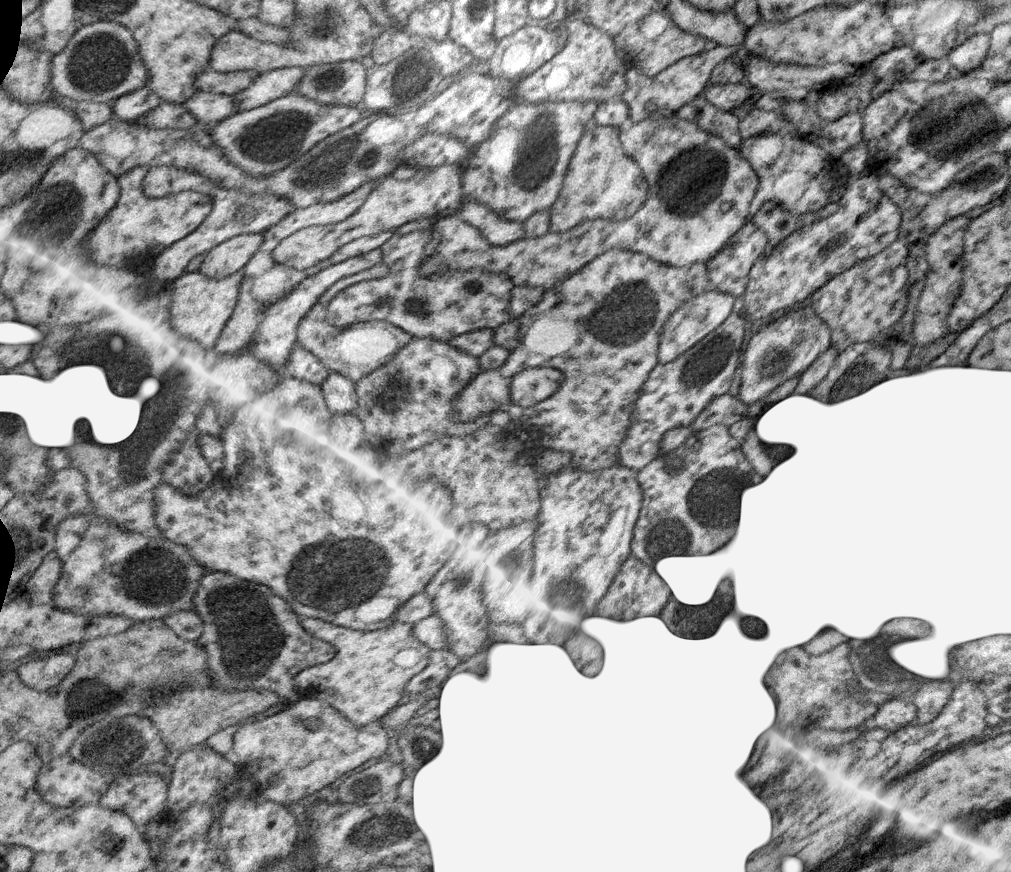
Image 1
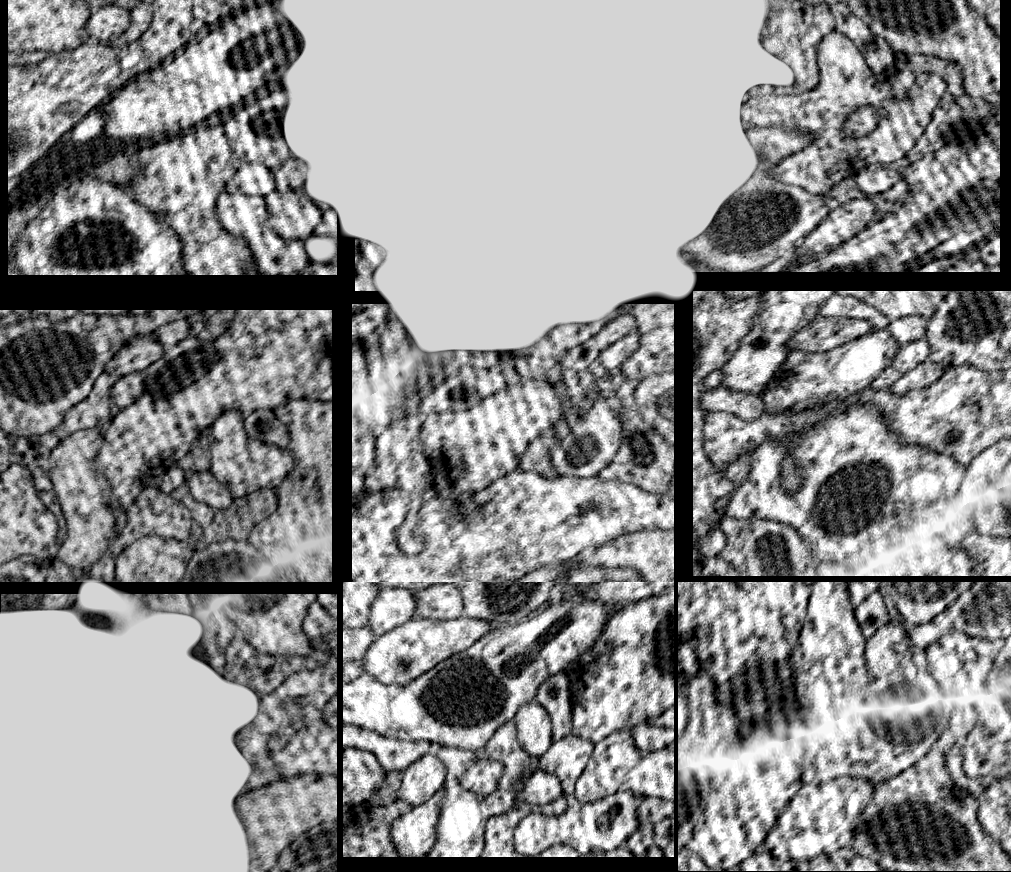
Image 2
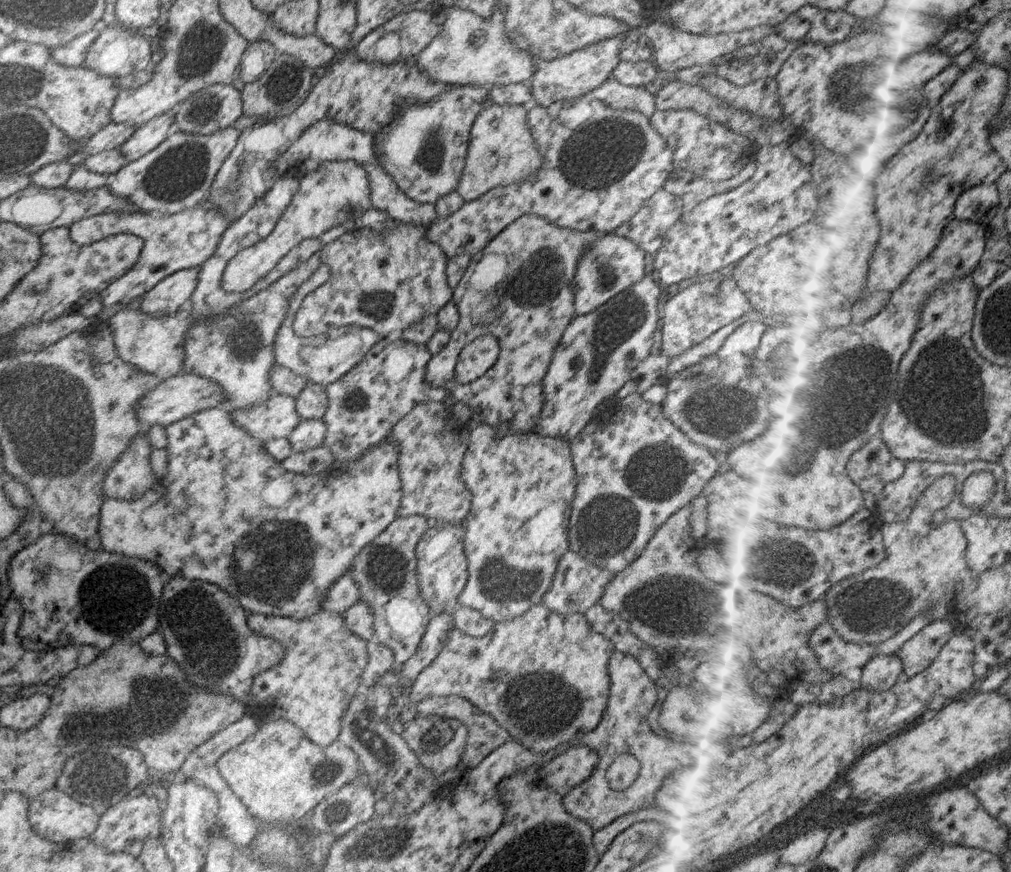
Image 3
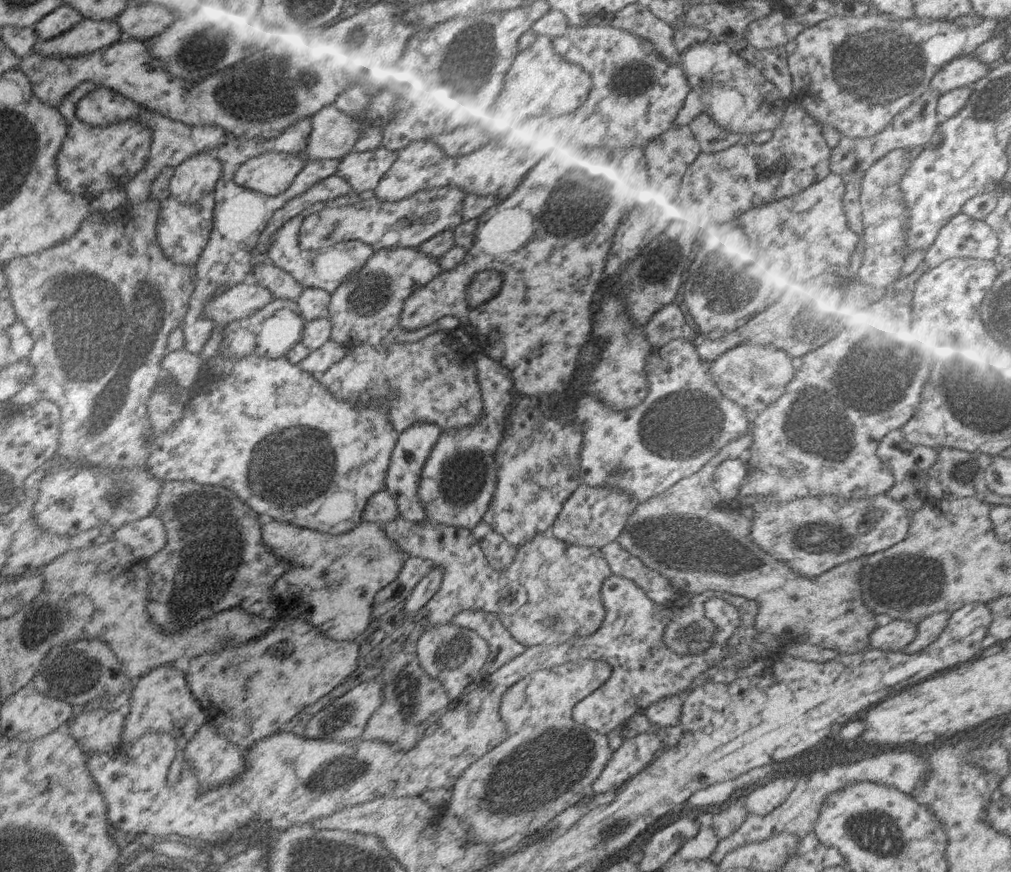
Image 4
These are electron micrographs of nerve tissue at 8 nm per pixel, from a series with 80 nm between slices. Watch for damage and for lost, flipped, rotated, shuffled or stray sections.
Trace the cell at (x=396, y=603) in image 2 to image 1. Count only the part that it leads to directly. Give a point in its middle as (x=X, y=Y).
(x=274, y=85)

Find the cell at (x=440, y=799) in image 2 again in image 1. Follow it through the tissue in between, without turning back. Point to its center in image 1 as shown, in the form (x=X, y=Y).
(x=201, y=308)

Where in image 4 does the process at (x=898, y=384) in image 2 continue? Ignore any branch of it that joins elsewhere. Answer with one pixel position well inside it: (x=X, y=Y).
(x=333, y=352)

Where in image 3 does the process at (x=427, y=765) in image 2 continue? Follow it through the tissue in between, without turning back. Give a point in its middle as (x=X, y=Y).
(x=164, y=299)

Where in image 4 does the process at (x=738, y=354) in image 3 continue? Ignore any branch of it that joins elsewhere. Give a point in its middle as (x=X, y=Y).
(x=754, y=376)

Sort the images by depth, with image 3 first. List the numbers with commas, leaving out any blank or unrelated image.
3, 1, 4, 2

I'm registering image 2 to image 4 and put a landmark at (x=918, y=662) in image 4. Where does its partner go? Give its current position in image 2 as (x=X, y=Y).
(x=131, y=52)

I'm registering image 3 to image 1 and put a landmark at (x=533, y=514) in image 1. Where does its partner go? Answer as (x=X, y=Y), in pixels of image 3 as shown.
(x=471, y=505)

